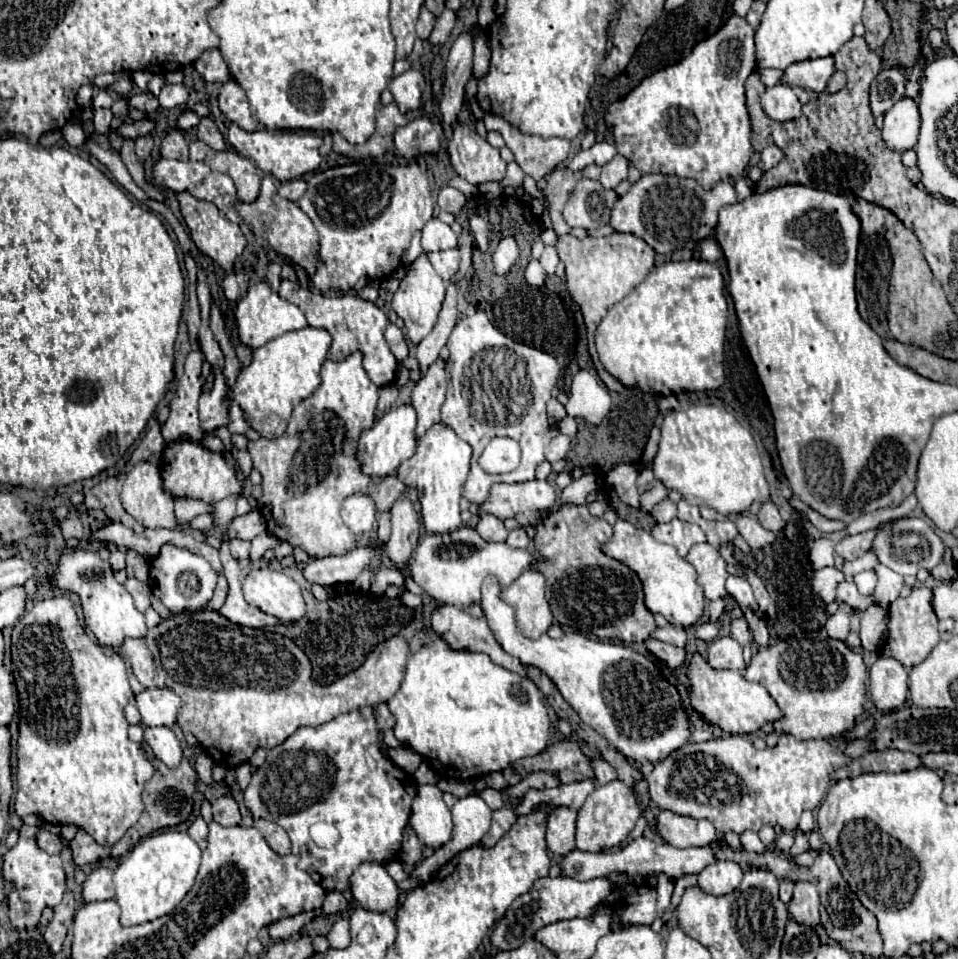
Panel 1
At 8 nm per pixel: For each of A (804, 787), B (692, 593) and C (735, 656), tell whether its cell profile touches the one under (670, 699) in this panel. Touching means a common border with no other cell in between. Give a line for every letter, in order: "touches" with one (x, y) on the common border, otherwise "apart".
A: touches (671, 753)
B: apart
C: apart

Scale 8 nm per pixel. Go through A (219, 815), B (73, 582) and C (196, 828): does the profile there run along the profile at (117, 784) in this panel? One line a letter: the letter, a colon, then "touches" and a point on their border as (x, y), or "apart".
A: apart
B: touches (97, 640)
C: apart

